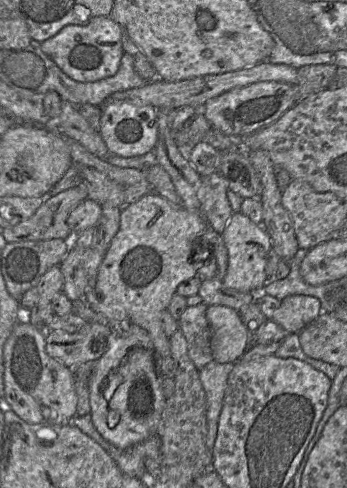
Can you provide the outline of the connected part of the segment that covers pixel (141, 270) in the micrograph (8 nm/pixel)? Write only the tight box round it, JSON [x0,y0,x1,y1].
[83,192,208,358]

